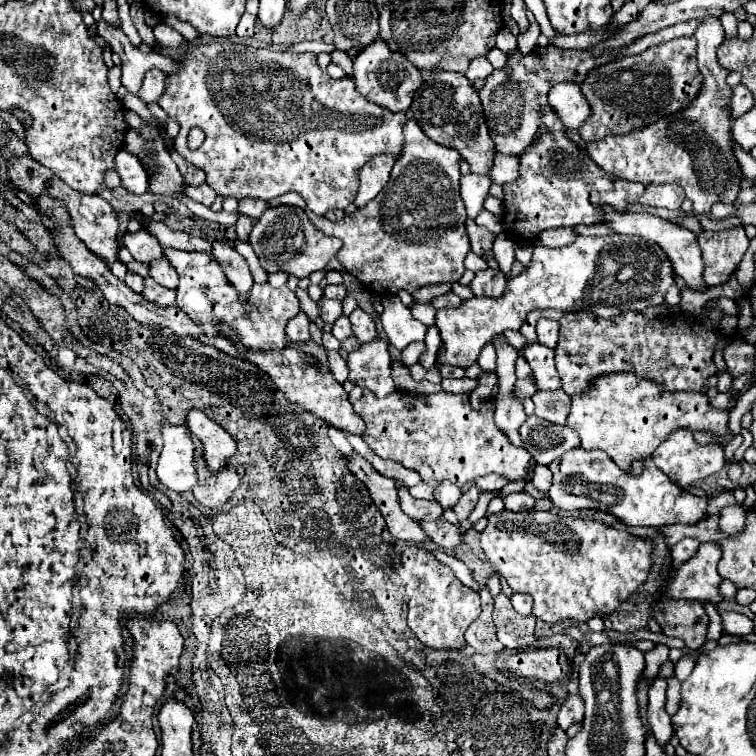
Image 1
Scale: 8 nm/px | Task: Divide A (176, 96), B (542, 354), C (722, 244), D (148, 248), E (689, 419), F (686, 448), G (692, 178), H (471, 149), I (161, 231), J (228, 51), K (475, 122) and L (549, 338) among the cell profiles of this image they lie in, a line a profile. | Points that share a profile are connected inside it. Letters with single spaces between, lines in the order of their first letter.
A J
B
C
D
E
F
G
H K
I
L

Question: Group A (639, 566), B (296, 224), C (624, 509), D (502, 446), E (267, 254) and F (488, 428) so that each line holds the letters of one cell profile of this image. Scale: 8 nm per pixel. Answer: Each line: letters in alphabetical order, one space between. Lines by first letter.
A
B E
C
D F

